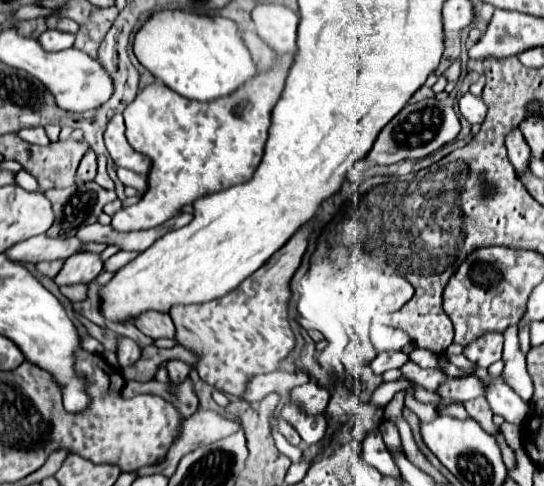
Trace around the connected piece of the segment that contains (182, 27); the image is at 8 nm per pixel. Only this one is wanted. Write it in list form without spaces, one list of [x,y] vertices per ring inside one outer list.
[[[186,11],[154,13],[136,33],[134,55],[172,91],[194,101],[214,101],[228,97],[248,83],[258,67],[242,43],[238,25],[224,17],[204,17]]]

